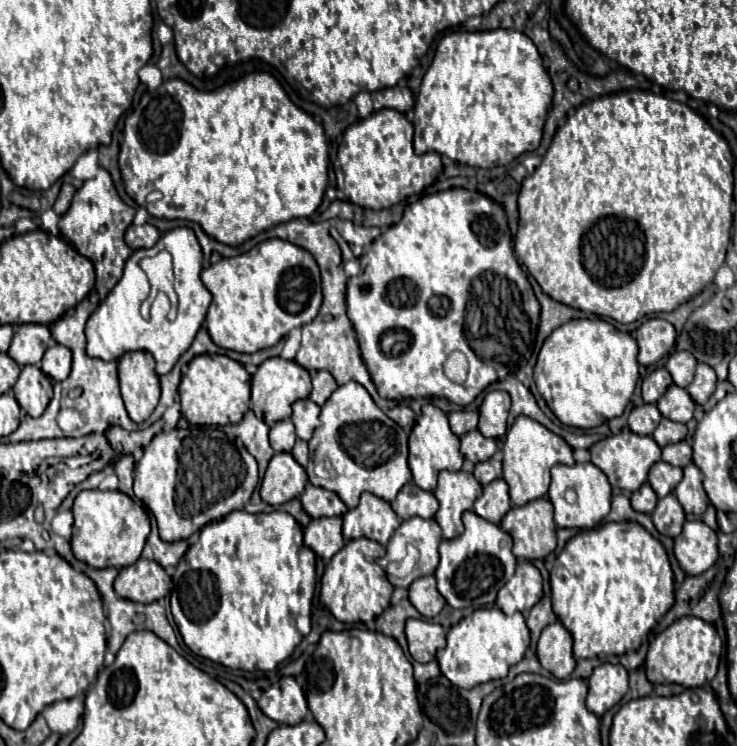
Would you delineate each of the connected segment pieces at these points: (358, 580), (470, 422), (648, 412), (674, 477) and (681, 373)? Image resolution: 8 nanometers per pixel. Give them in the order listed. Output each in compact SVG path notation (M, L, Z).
M372 539L348 541L326 565L320 587L320 601L330 609L330 613L344 623L366 623L370 625L388 605L394 585L388 581L378 559L386 555L386 549Z
M452 411L448 415L450 419L450 429L456 433L456 435L462 435L462 433L468 433L470 429L476 429L478 425L478 411Z
M640 405L640 407L632 409L632 413L628 417L628 425L638 435L652 435L652 431L660 423L660 419L662 419L662 415L656 405Z
M658 461L652 465L650 475L648 475L648 483L652 485L652 489L656 491L658 497L666 497L668 493L674 491L674 487L680 483L682 479L682 469L674 467L666 461Z
M672 351L666 361L666 369L670 371L674 383L680 387L688 387L688 383L694 379L696 365L698 361L690 351Z

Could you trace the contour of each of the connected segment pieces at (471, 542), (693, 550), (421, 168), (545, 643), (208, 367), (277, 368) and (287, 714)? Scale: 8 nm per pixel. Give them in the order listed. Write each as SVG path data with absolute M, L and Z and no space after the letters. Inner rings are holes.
M474 511L464 513L464 533L440 543L440 565L436 567L438 591L450 607L480 609L494 605L498 589L514 575L516 557L512 555L512 541L498 525L478 517Z
M688 521L674 539L674 555L688 575L700 575L718 559L718 537L702 521Z
M394 109L374 111L370 117L350 125L338 147L333 165L337 187L343 191L346 199L368 209L392 207L413 193L420 194L435 182L443 168L441 156L436 152L423 155L414 153L412 123L404 113Z
M560 621L542 631L538 641L538 659L542 667L558 679L566 679L574 671L576 657L572 653L572 635Z
M198 355L190 361L178 387L182 413L192 425L238 423L250 407L250 373L224 355Z
M282 357L266 359L262 365L258 365L258 371L252 377L252 411L266 423L288 419L292 415L292 403L298 399L306 399L310 391L310 375L302 365Z
M282 677L258 699L258 707L274 721L296 725L308 715L308 703L294 677Z

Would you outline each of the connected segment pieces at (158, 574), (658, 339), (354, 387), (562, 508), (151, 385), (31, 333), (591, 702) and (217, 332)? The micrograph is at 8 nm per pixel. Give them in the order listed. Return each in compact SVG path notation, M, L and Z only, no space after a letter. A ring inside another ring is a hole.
M138 559L134 565L120 569L114 591L130 601L138 603L152 603L168 595L172 587L170 575L150 559Z
M658 317L644 321L636 331L636 341L640 347L638 361L642 365L652 365L662 359L676 343L674 327Z
M356 381L340 385L330 399L322 405L320 427L310 439L310 463L306 467L312 485L334 491L350 509L358 505L360 493L370 491L384 501L394 501L398 491L412 479L408 467L408 435L400 425L386 417L378 405L374 405L370 393ZM326 461L330 465L330 477L320 479L314 473L314 465Z
M576 463L572 467L554 465L548 497L554 505L554 521L558 527L590 529L610 511L612 487L606 477L602 477L602 471L592 463Z
M128 351L118 359L118 377L120 377L120 391L126 405L126 411L132 421L142 423L150 417L154 407L160 399L160 381L154 371L154 357L146 351Z
M26 323L20 325L12 345L8 349L8 355L20 365L38 365L48 343L50 343L50 331L46 325L36 325L36 323Z
M604 663L594 669L588 677L588 697L586 705L598 717L614 707L628 689L628 671L622 665Z
M266 239L250 251L220 259L202 271L212 293L206 329L218 347L256 353L276 345L290 329L310 323L322 305L322 283L316 259L284 239Z

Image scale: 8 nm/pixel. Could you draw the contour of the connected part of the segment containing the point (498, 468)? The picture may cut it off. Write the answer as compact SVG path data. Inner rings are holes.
M494 457L488 459L488 461L476 463L474 477L478 477L478 481L480 481L482 485L488 485L490 481L502 477L502 463L500 463L498 459L494 459Z

